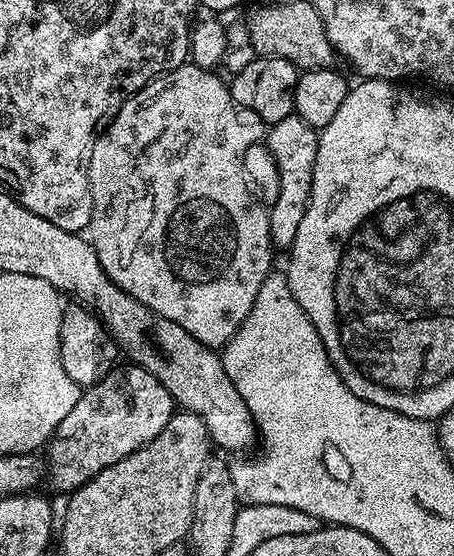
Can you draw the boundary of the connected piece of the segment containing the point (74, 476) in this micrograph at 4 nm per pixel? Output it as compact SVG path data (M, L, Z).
M135 364L117 365L102 380L87 387L81 393L78 404L74 404L70 416L66 416L62 424L58 424L55 437L46 446L47 481L52 481L52 486L56 490L71 492L78 489L91 478L96 478L98 472L110 468L110 464L118 464L118 460L130 456L130 452L150 444L150 440L154 440L154 436L158 436L158 432L166 428L173 413L174 403L170 392L166 392L164 385L150 371Z

